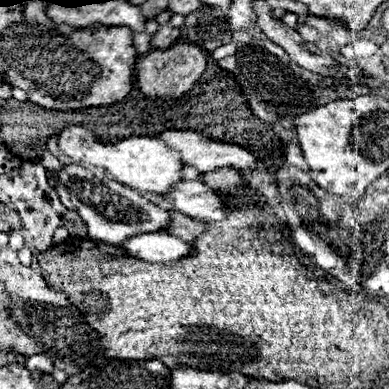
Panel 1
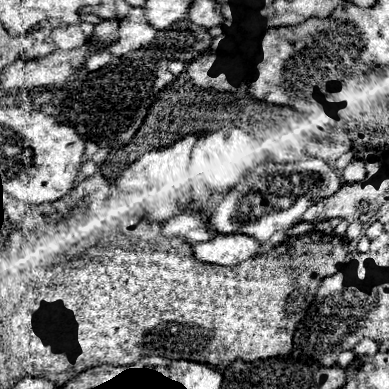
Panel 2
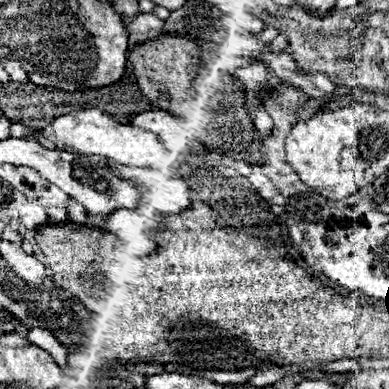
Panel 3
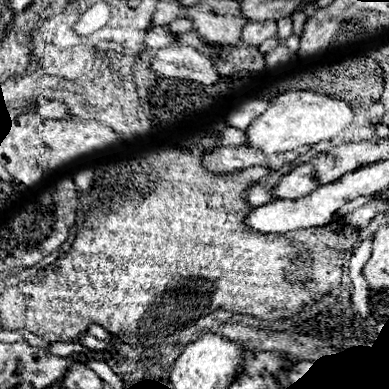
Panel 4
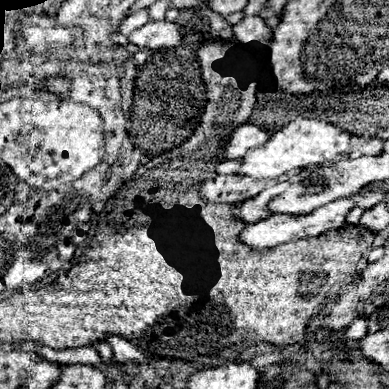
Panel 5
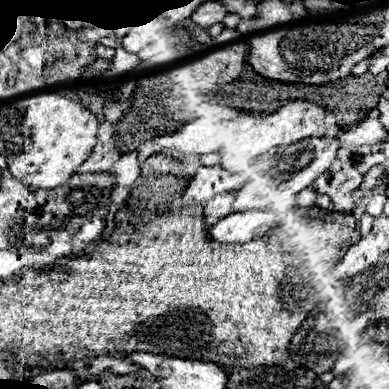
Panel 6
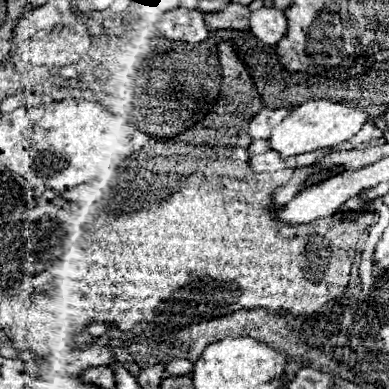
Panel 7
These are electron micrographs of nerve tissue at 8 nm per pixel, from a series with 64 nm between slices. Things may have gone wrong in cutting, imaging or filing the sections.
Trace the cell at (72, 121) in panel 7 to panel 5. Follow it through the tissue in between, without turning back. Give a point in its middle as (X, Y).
(48, 143)

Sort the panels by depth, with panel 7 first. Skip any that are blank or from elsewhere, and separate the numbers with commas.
7, 4, 5, 3, 6, 1, 2

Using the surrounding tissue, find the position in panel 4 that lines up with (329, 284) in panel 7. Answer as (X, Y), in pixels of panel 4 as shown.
(319, 284)

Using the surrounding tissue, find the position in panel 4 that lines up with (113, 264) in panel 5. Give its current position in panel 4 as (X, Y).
(112, 250)

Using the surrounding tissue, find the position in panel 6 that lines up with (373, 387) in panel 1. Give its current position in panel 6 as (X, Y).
(1, 369)

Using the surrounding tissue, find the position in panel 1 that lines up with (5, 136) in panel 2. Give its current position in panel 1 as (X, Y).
(376, 121)

